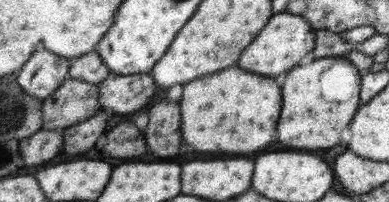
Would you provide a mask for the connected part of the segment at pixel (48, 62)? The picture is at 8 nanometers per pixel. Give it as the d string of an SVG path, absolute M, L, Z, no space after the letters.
M41 50L21 70L19 84L25 92L44 100L61 88L70 76L71 61L51 50Z

